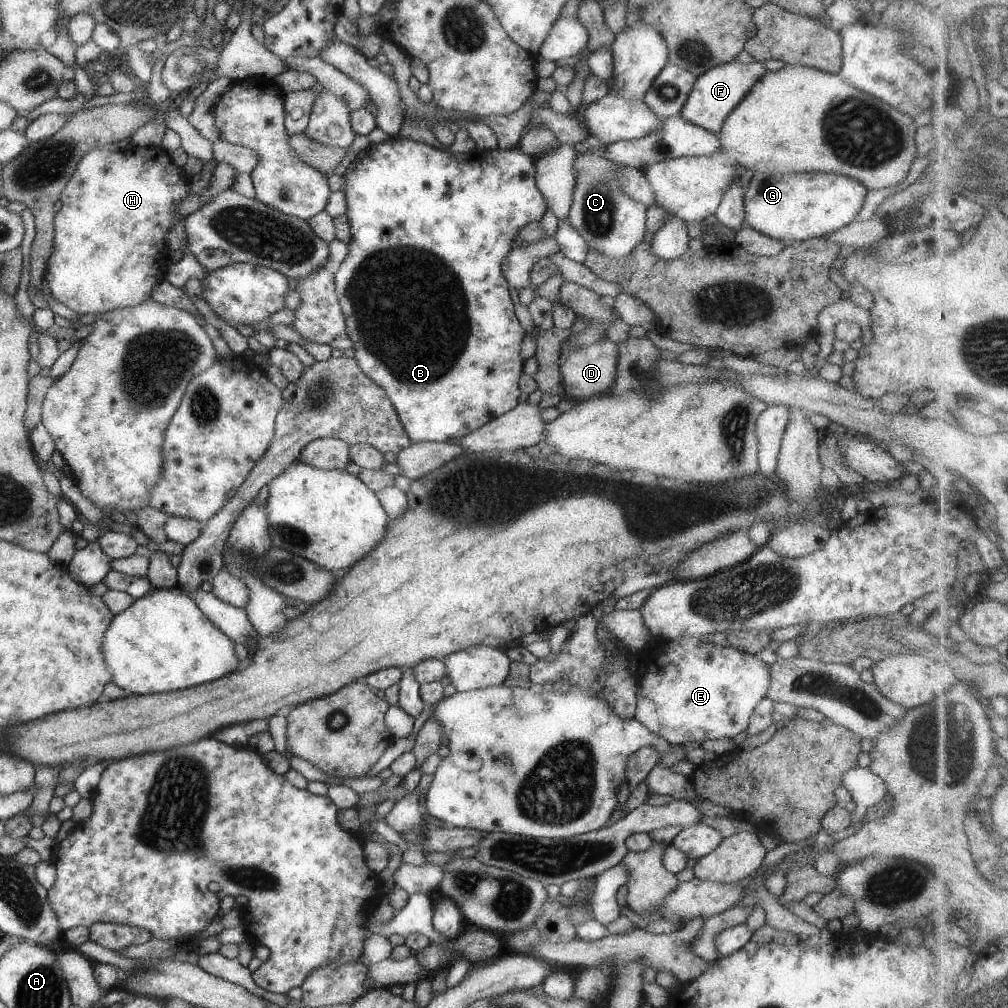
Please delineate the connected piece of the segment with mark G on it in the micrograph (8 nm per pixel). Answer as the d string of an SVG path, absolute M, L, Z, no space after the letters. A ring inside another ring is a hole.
M757 172L744 181L746 225L763 236L796 245L826 236L851 224L865 202L868 188L860 180L834 172L770 174Z

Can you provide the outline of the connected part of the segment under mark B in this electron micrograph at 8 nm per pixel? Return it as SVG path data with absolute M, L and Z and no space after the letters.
M388 138L383 144L370 145L367 156L351 172L346 171L342 176L352 241L348 244L348 255L335 273L334 286L342 312L347 316L346 336L354 342L355 358L362 372L387 392L400 417L401 426L413 443L462 438L519 403L522 394L520 377L524 368L520 346L527 334L514 313L514 302L502 262L518 243L515 241L518 232L526 224L539 222L548 207L535 182L536 160L536 156L524 153L518 147L452 153L448 148L439 150L412 140Z

